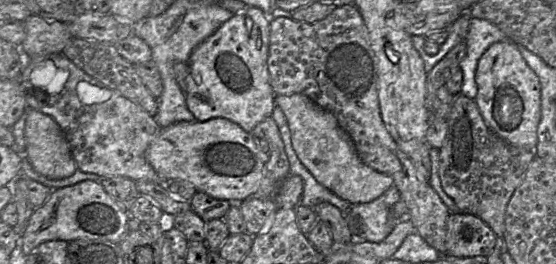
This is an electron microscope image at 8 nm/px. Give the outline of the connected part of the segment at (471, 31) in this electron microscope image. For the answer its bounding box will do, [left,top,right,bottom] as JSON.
[460,18,510,99]

